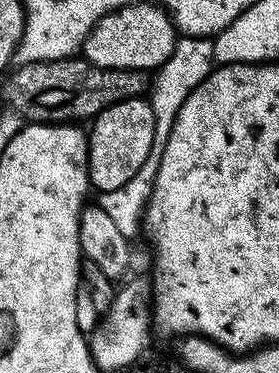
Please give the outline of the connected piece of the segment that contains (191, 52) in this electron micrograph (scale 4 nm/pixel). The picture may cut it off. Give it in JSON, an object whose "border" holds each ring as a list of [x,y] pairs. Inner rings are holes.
{"border":[[[183,37],[176,42],[168,60],[154,72],[155,80],[152,83],[150,80],[149,83],[149,102],[153,109],[153,125],[155,126],[153,149],[149,153],[149,157],[145,157],[145,165],[141,165],[141,169],[137,169],[137,173],[133,173],[133,177],[129,177],[129,181],[125,181],[125,185],[121,185],[121,189],[104,191],[97,199],[97,206],[105,209],[105,213],[109,213],[109,217],[113,217],[117,229],[121,229],[123,235],[135,237],[135,234],[140,234],[143,210],[146,209],[147,199],[151,196],[153,181],[157,177],[159,158],[165,141],[173,129],[173,121],[177,117],[181,105],[185,105],[185,97],[189,97],[189,93],[193,93],[193,89],[197,89],[197,85],[201,85],[201,81],[205,81],[205,77],[211,75],[214,63],[215,54],[210,38]]]}

